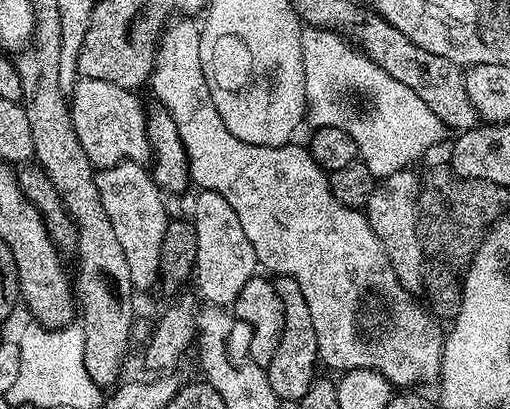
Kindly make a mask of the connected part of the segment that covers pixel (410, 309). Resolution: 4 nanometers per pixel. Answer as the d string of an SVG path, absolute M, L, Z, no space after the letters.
M176 16L165 25L150 79L150 87L163 109L170 112L182 136L188 152L191 181L195 185L197 182L200 190L218 192L218 196L234 208L242 230L254 248L257 263L263 269L265 266L269 275L285 274L298 280L314 320L314 336L318 336L318 352L323 365L335 372L373 370L386 376L396 388L420 388L423 382L435 383L440 377L446 337L445 331L440 331L441 323L421 303L420 307L412 299L415 298L413 291L402 288L374 228L370 228L367 213L334 200L328 174L303 145L246 144L222 124L222 116L218 116L218 108L214 108L214 96L210 96L210 84L206 84L202 72L200 28L201 23L192 16Z

